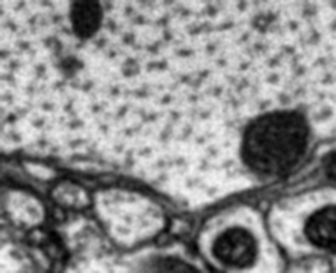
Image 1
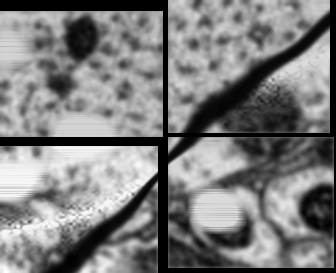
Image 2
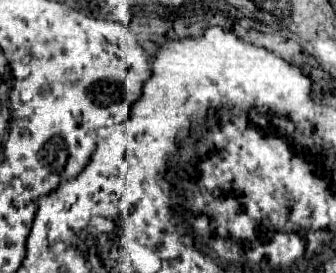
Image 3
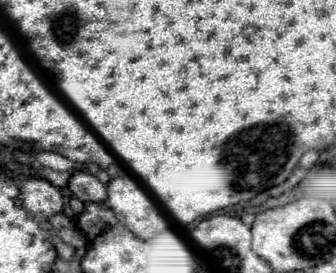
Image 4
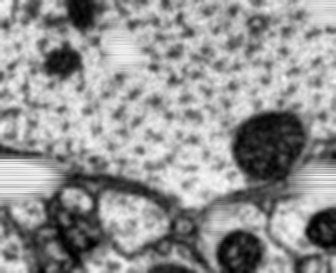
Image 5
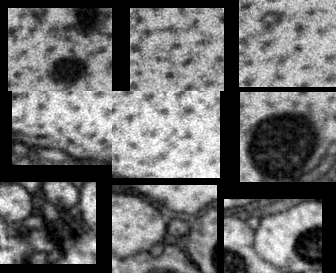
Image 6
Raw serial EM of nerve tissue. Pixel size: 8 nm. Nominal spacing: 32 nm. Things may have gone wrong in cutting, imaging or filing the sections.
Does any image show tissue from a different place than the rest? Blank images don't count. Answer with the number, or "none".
3

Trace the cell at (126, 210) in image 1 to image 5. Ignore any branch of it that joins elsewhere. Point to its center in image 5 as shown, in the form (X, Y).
(133, 221)

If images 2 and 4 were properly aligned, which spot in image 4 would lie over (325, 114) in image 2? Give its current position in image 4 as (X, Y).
(324, 137)

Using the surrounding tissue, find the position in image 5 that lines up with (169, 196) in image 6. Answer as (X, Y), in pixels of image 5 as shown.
(176, 194)

